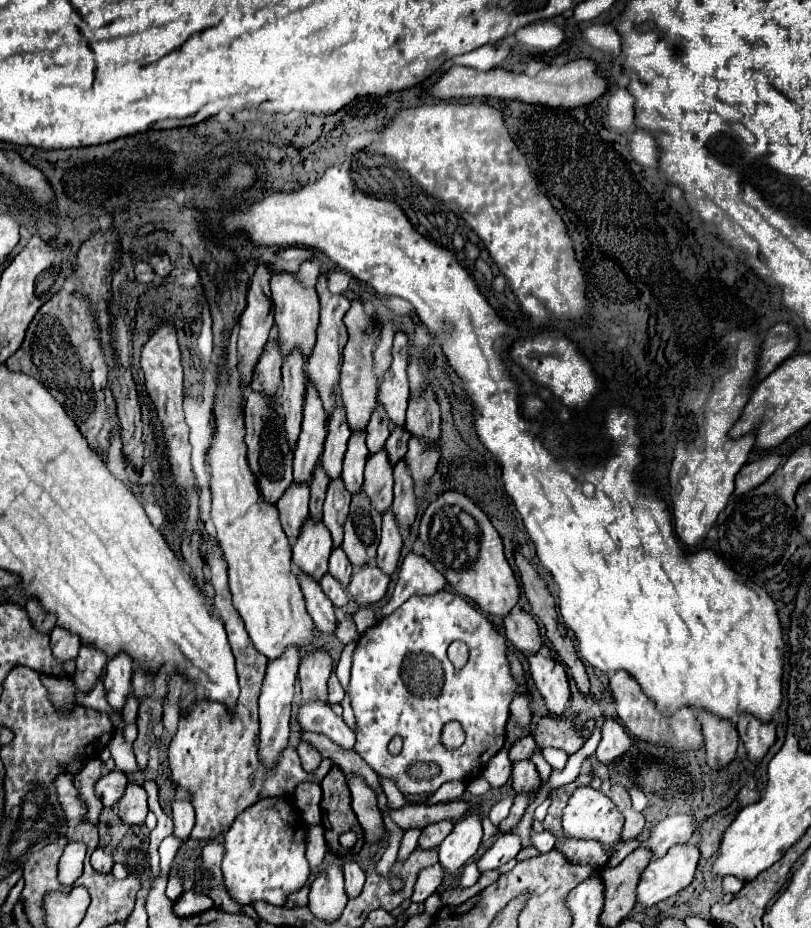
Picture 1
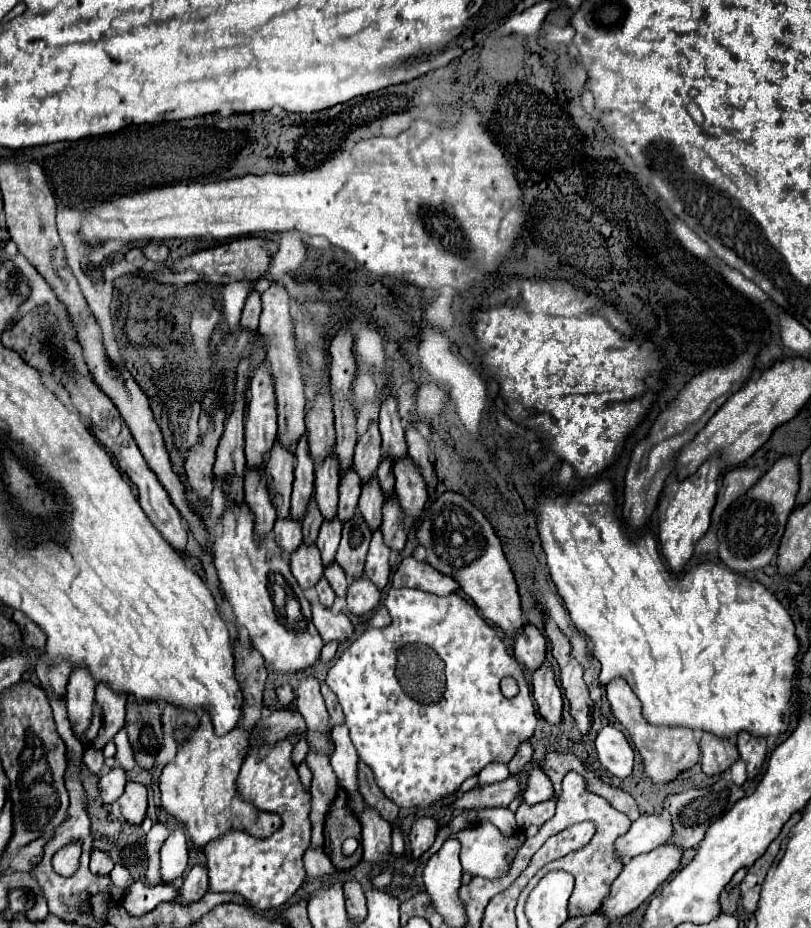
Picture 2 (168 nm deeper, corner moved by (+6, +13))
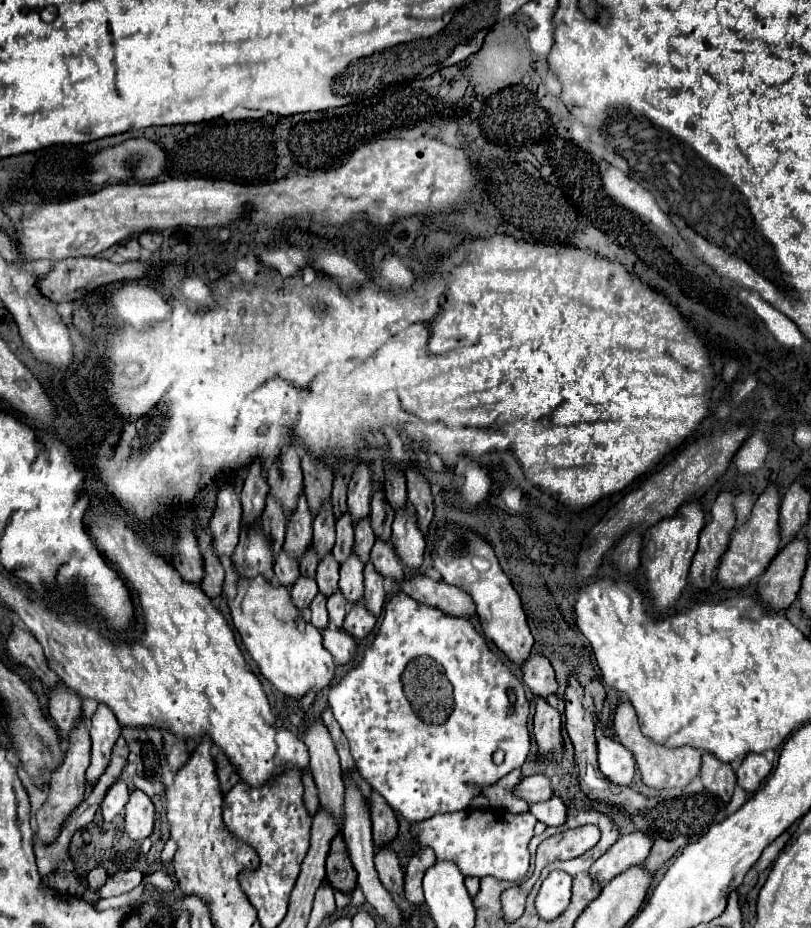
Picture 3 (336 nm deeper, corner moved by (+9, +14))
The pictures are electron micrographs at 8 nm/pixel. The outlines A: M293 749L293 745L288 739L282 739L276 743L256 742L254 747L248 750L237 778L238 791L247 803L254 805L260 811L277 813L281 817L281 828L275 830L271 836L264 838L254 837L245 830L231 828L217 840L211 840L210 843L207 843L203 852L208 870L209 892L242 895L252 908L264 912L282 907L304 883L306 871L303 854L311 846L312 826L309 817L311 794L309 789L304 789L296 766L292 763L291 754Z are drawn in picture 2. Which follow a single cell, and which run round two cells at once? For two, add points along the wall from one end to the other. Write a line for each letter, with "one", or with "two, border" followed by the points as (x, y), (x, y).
A: one

